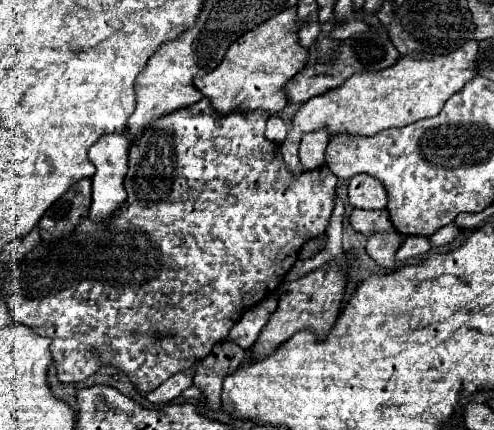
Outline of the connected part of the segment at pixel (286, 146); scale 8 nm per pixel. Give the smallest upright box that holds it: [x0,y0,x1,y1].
[281,40,477,176]

